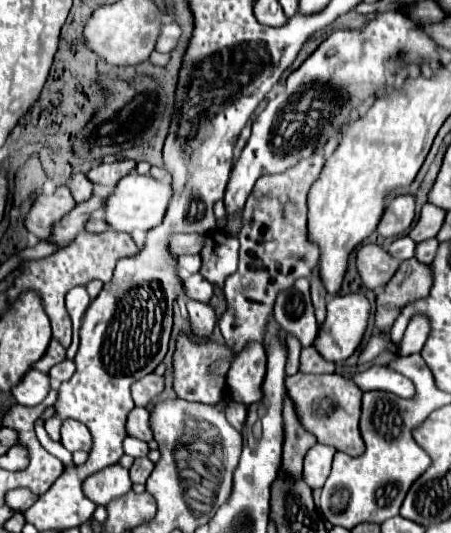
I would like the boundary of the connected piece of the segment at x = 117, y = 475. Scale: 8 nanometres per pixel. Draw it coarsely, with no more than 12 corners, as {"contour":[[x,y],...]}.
{"contour":[[103,468],[83,482],[83,494],[107,504],[131,490],[129,470]]}

